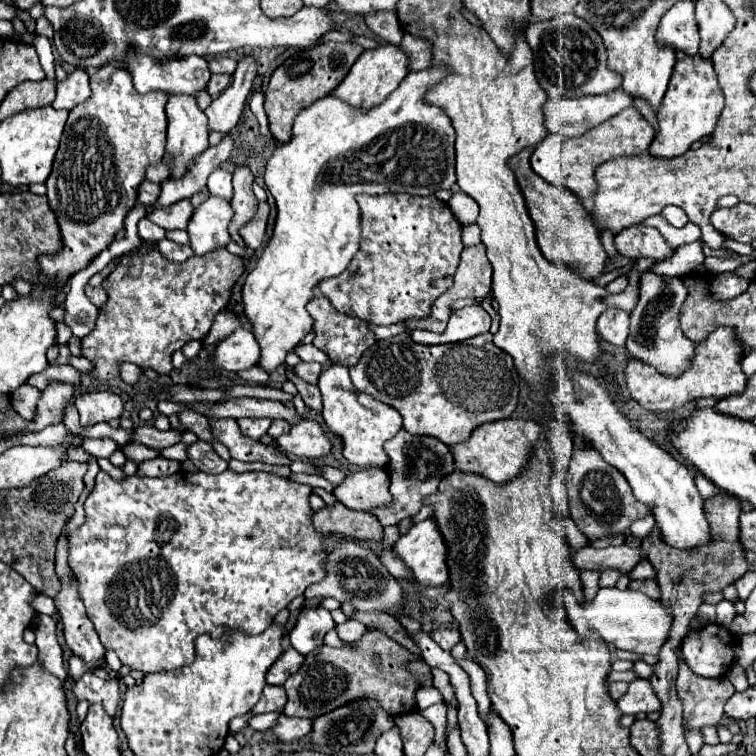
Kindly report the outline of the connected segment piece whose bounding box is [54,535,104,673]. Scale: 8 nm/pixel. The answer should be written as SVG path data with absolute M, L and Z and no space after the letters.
M62 535L58 539L58 549L56 549L56 565L58 565L58 575L62 575L62 591L60 595L54 597L56 601L56 609L58 613L62 615L62 621L64 621L64 637L66 637L66 643L68 647L74 651L74 655L78 655L88 667L90 667L90 673L96 673L96 669L100 667L100 661L104 657L104 647L94 631L94 625L90 623L84 607L82 607L82 601L78 599L78 591L76 591L76 581L70 581L70 567L68 567L68 561L66 561L66 537Z

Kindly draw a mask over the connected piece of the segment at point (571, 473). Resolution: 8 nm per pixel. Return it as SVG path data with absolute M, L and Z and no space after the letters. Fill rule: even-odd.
M574 449L566 475L566 491L570 499L570 517L588 541L620 535L632 525L632 521L648 515L646 507L634 499L626 477L616 467L608 465L594 449Z

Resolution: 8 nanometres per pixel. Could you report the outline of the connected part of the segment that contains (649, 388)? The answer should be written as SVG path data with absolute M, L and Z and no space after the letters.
M718 327L704 341L694 343L694 357L690 359L690 367L682 375L678 377L662 375L654 371L654 367L632 355L628 355L626 359L624 375L628 391L640 407L654 413L664 413L694 403L700 397L712 395L714 399L720 401L722 397L742 393L748 383L748 375L742 371L742 359L744 359L744 345L738 339L734 327Z

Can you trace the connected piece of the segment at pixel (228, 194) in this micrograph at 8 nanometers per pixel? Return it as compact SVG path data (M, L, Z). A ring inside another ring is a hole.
M222 169L214 171L208 177L208 189L210 189L212 195L230 201L232 199L232 175L226 173L226 171L222 171Z

